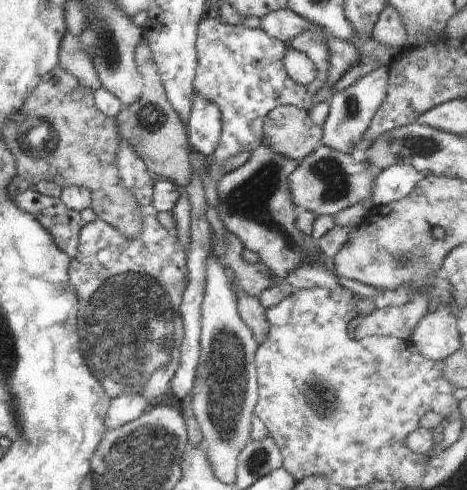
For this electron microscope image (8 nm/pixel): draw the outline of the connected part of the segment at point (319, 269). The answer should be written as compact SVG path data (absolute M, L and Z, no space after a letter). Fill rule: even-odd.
M260 145L252 152L243 152L223 165L221 171L224 171L225 175L219 181L210 176L208 164L212 163L215 161L193 154L192 168L203 180L205 197L231 232L227 238L230 244L225 254L225 260L234 274L234 280L238 281L248 294L259 297L260 304L266 310L276 306L298 289L316 287L342 289L338 277L333 272L332 261L340 248L346 244L352 228L336 225L334 217L326 216L326 214L316 216L307 210L297 210L289 189L288 176L298 166L298 161L275 153L270 147ZM245 249L258 255L260 263L248 262L243 255Z

